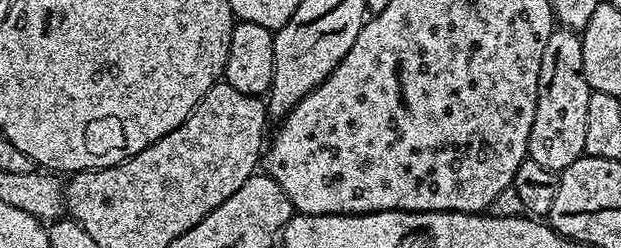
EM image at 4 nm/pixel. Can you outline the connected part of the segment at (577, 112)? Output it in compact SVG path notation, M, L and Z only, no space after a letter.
M557 29L549 37L549 41L545 41L545 53L541 53L541 73L539 74L539 84L537 85L537 113L533 113L533 129L529 129L529 141L527 142L527 158L537 161L537 165L541 165L544 169L549 169L556 173L562 173L569 165L573 165L573 161L583 158L585 154L585 128L587 111L589 109L589 97L591 96L591 87L585 81L585 73L583 72L583 40L576 32L566 29Z

